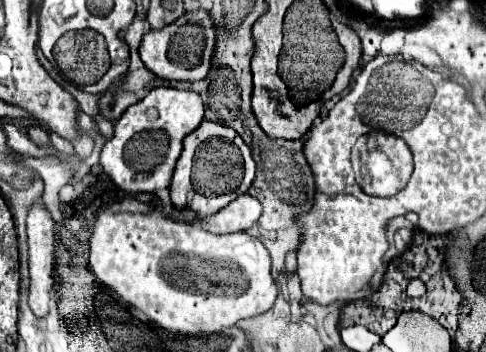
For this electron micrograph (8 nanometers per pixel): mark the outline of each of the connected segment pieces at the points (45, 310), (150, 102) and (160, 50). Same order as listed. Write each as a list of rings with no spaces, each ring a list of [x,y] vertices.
[[[33,203],[27,213],[27,245],[29,245],[29,307],[35,317],[49,315],[53,291],[53,243],[55,223],[45,203]]]
[[[157,87],[139,103],[131,105],[115,123],[115,135],[101,147],[99,165],[125,193],[155,193],[167,189],[183,139],[203,121],[203,101],[195,91]]]
[[[197,9],[185,13],[183,17],[175,19],[175,23],[169,23],[163,29],[147,31],[143,35],[139,55],[145,67],[151,73],[155,73],[155,77],[167,81],[201,81],[209,73],[215,43],[217,43],[217,33],[215,33],[215,23],[211,19],[211,13]]]

